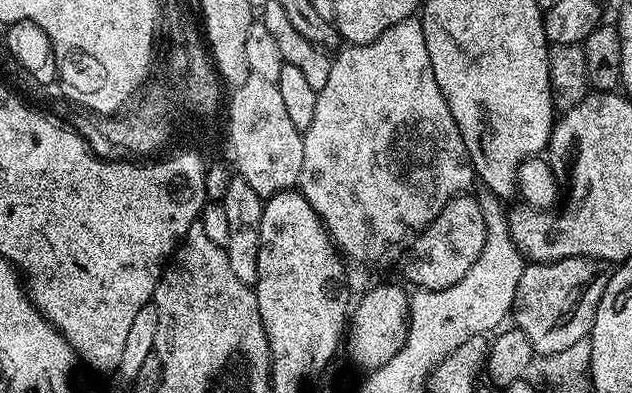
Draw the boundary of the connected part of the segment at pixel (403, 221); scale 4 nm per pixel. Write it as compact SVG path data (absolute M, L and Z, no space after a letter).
M410 17L399 21L399 25L391 25L391 29L387 29L378 39L367 45L342 46L332 56L332 60L327 85L323 85L323 89L317 91L315 117L309 128L303 132L303 169L299 173L299 190L303 197L307 197L311 209L315 209L321 223L329 232L330 239L346 260L377 263L380 259L388 257L389 250L396 243L403 242L405 238L408 240L414 233L424 231L427 225L431 225L431 221L435 221L435 217L439 217L439 213L452 199L470 190L469 186L475 183L473 162L467 153L467 145L463 145L463 133L459 133L459 125L455 125L455 117L451 117L451 109L447 109L447 101L439 89L439 81L435 81L435 69L431 69L431 53L427 53L427 41L423 41L423 25L420 18Z

